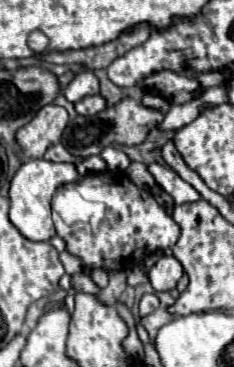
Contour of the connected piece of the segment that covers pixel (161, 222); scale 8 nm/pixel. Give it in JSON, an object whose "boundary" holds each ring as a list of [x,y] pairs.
{"boundary":[[[102,172],[102,174],[90,174],[80,178],[74,184],[64,184],[56,190],[51,202],[52,220],[56,232],[66,242],[66,250],[78,258],[84,260],[86,270],[92,268],[104,268],[104,270],[126,270],[130,266],[138,266],[146,252],[172,248],[178,240],[180,228],[172,220],[172,216],[158,206],[154,196],[138,188],[128,180],[124,172]]]}

